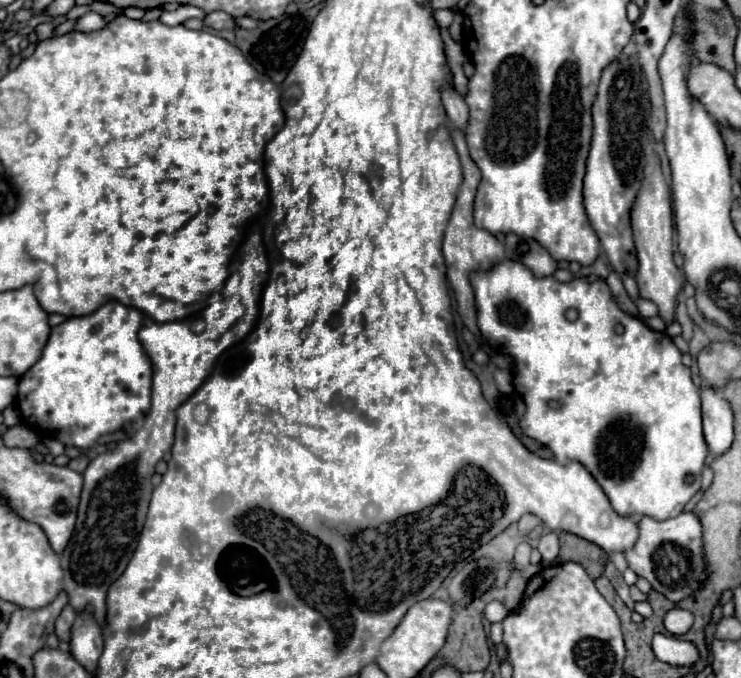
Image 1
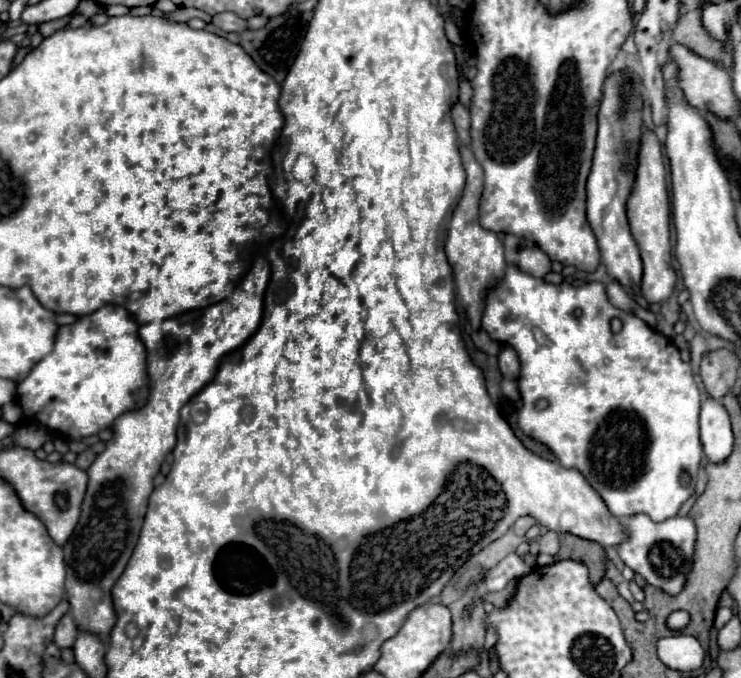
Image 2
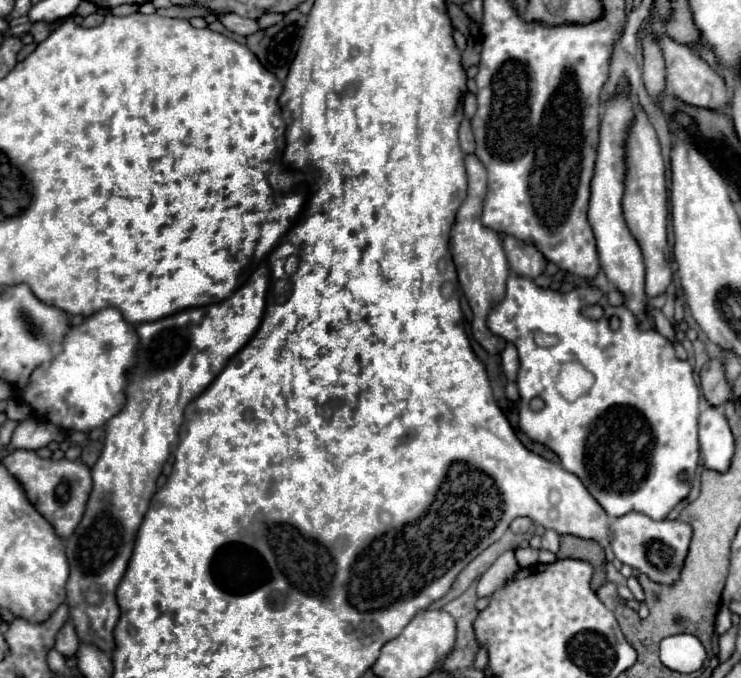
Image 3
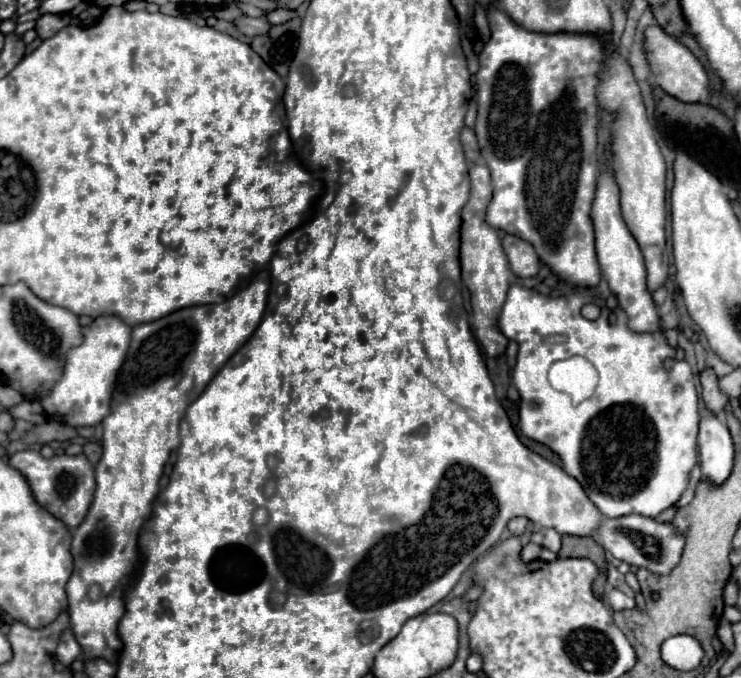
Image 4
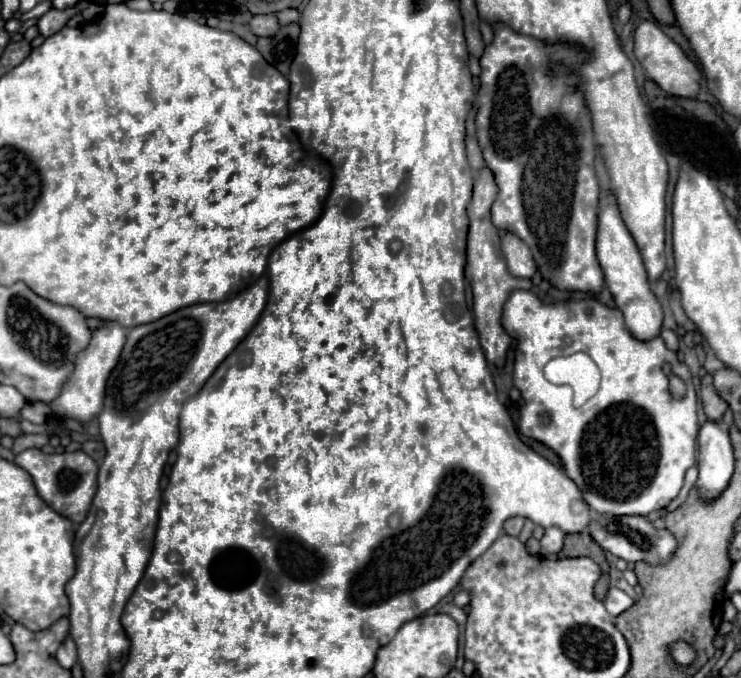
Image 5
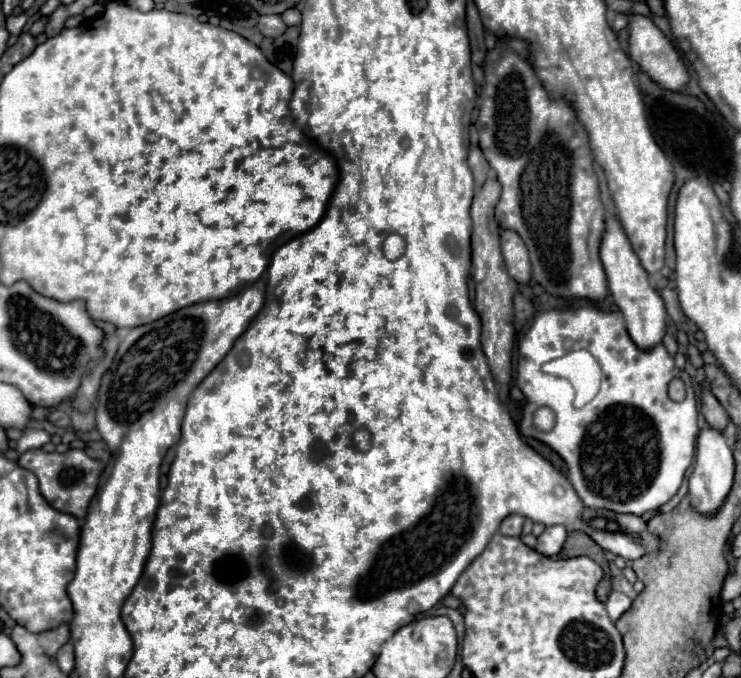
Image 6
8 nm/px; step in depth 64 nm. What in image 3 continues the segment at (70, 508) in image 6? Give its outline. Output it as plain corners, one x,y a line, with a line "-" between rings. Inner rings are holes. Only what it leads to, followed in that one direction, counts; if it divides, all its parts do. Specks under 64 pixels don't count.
14,450
4,456
2,464
18,482
22,482
28,502
52,524
54,532
60,538
68,538
78,526
84,514
88,494
92,490
90,470
80,460
46,460
32,450

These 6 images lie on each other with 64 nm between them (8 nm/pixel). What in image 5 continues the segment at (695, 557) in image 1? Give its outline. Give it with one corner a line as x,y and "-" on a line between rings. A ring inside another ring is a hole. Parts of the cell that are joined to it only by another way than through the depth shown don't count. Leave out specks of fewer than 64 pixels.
592,514
592,522
588,526
590,536
606,550
612,552
616,558
626,562
646,562
646,564
666,564
670,556
674,556
674,548
678,548
678,540
666,528
654,528
654,524
644,516
606,516
606,514

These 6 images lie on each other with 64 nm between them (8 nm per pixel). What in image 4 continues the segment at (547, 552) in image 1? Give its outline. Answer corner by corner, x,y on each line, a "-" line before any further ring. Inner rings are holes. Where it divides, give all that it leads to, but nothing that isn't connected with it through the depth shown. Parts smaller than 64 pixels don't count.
546,530
544,532
544,542
542,542
542,546
544,548
548,548
548,550
552,550
552,552
558,552
560,550
560,534
556,532
556,530

